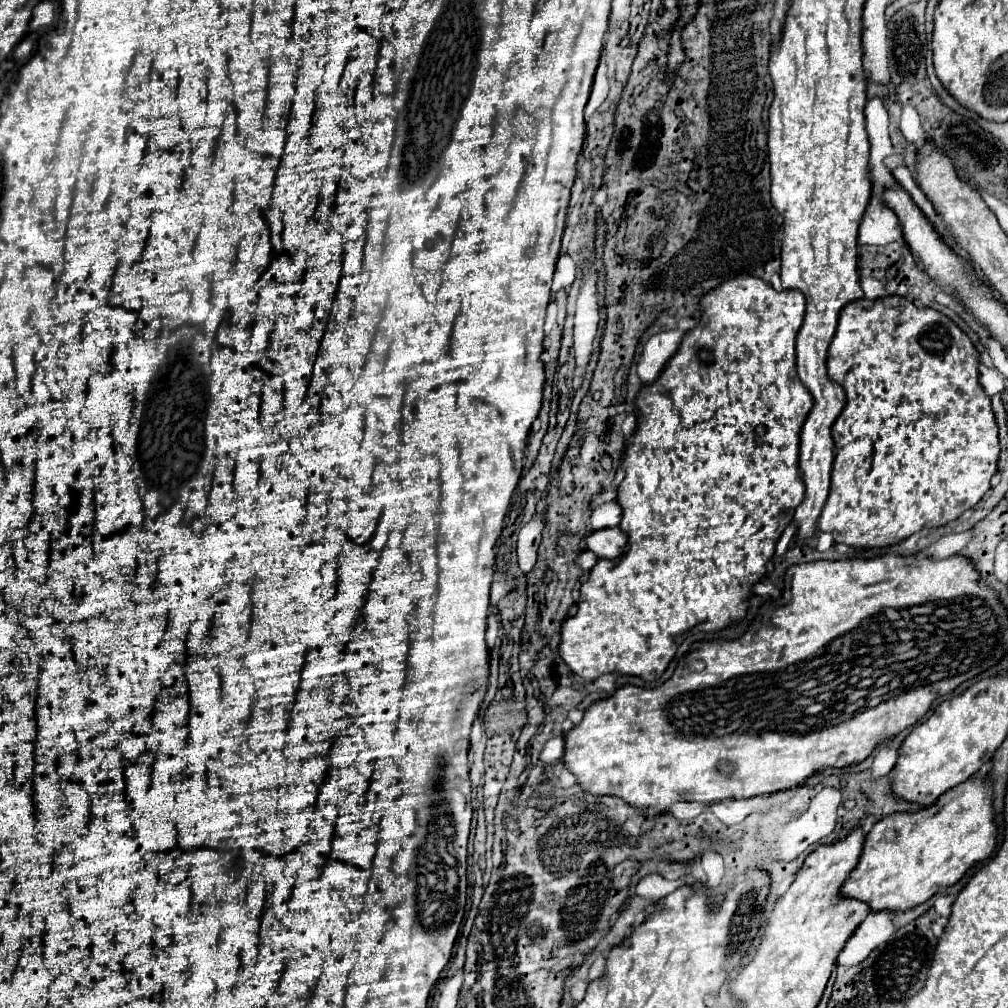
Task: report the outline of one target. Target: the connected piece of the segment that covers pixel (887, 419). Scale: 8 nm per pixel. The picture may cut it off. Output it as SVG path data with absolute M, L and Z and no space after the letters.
M886 296L878 300L862 298L850 302L840 314L836 334L828 348L826 366L828 366L830 380L834 380L846 390L846 406L832 426L836 460L832 468L830 496L824 504L818 522L820 532L834 534L836 544L846 544L854 548L884 548L884 546L898 544L924 528L944 526L946 522L956 520L962 512L974 508L982 500L982 496L990 490L990 478L996 474L996 466L998 466L998 456L1000 456L998 426L994 420L990 398L986 396L984 388L978 382L978 352L970 342L970 338L948 316L932 308L916 308L912 302L900 296Z

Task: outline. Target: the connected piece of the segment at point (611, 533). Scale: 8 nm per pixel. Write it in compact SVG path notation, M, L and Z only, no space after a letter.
M606 528L606 530L598 530L592 532L588 536L588 550L594 552L598 558L606 558L606 560L616 560L624 548L626 548L626 538L628 534L620 528Z

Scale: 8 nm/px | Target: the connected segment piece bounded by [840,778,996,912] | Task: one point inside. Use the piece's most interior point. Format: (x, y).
(907, 858)

